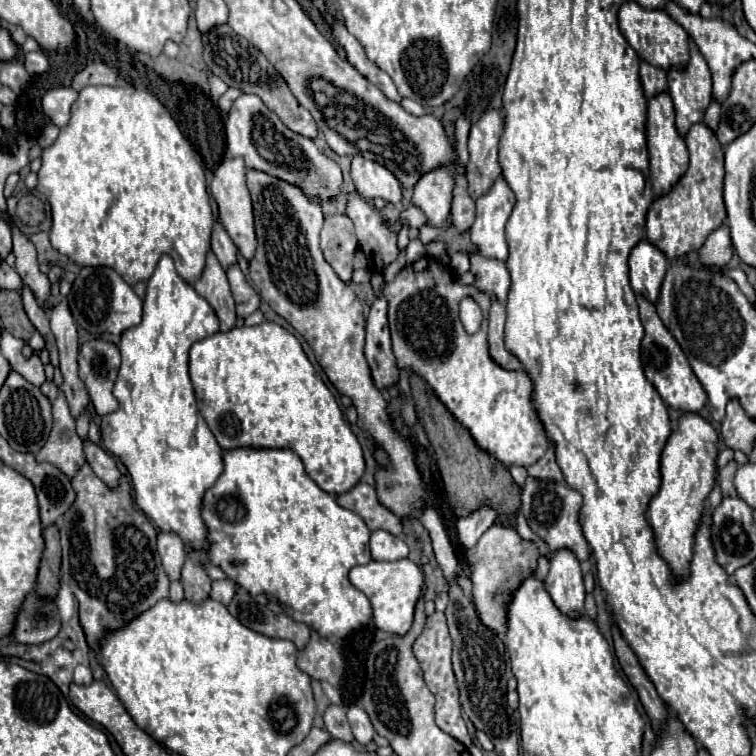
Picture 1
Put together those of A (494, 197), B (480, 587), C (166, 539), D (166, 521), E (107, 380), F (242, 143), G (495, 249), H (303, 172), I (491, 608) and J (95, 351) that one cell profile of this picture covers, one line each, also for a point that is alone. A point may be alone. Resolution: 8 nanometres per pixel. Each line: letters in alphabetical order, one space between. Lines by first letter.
A G
B I
C
D
E J
F H

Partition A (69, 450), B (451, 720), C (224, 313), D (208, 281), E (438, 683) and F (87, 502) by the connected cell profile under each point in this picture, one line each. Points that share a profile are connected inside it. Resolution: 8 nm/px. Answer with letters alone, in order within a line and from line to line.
A
B E
C D
F

